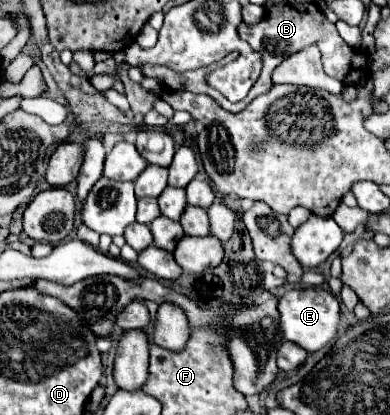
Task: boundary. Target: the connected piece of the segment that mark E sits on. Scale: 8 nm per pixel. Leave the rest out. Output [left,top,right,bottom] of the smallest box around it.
[278,289,340,353]

